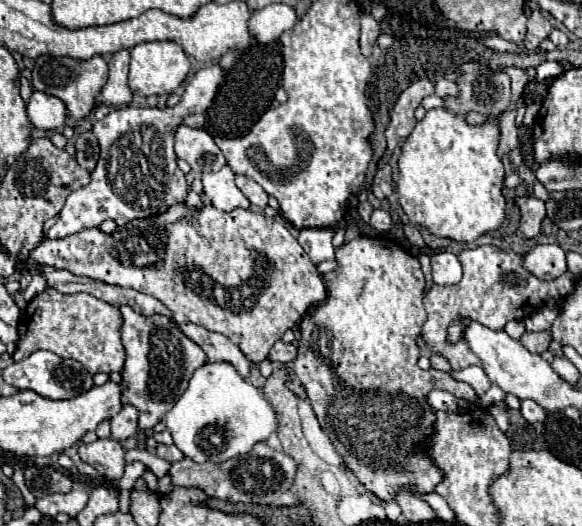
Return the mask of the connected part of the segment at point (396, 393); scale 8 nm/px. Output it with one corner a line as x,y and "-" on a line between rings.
359,236
347,244
343,244
341,248
337,248
335,252
337,256
337,262
339,262
339,268
329,272
329,274
323,274
323,280
325,280
325,286
327,286
327,300
323,304
319,304
315,310
307,312
307,316
303,316
299,328
301,328
301,342
299,342
299,354
295,358
295,376
303,382
305,386
305,392
311,400
311,406
317,414
317,420
323,428
323,432
329,436
329,440
333,442
335,450
339,452
339,456
343,458
343,464
351,470
351,474
355,476
355,480
359,482
359,486
363,486
367,492
375,494
379,500
383,502
391,502
395,500
395,496
401,492
401,490
407,490
407,492
413,492
413,494
429,494
435,490
435,486
443,480
443,472
441,468
429,458
427,454
427,438
435,432
435,410
429,406
427,402
427,394
435,388
443,388
449,392
453,392
454,396
463,398
469,401
476,399
476,393
465,382
457,382
451,374
447,372
439,372
439,370
421,370
417,366
417,358
421,354
419,346
417,346
417,338
421,336
421,326
425,324
425,308
423,308
423,294
425,294
425,276
421,272
421,264
415,256
407,254
403,248
395,246
395,244
381,244
377,238
367,238
367,236

